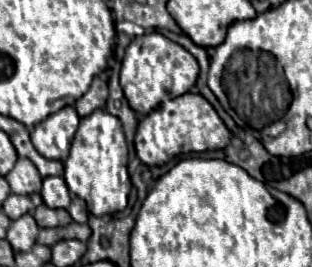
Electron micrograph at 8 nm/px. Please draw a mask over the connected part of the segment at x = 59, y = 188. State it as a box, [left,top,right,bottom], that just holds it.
[40,176,70,208]

